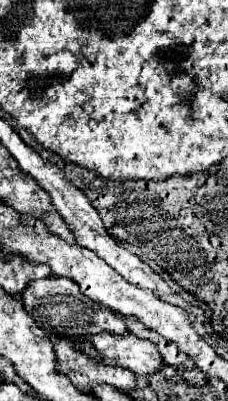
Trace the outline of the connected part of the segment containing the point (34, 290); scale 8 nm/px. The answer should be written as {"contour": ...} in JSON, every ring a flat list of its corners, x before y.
{"contour":[[51,276,51,278,35,280,31,282,31,286,27,286,27,290,23,290,19,300,23,302,25,312,33,316,37,326,51,334,61,334,61,336,87,336,99,332,111,332,119,336,131,334,121,314,115,314,113,310,107,310,107,306,99,306,99,302,93,302,79,290,79,286,75,286,75,282,67,278]]}

